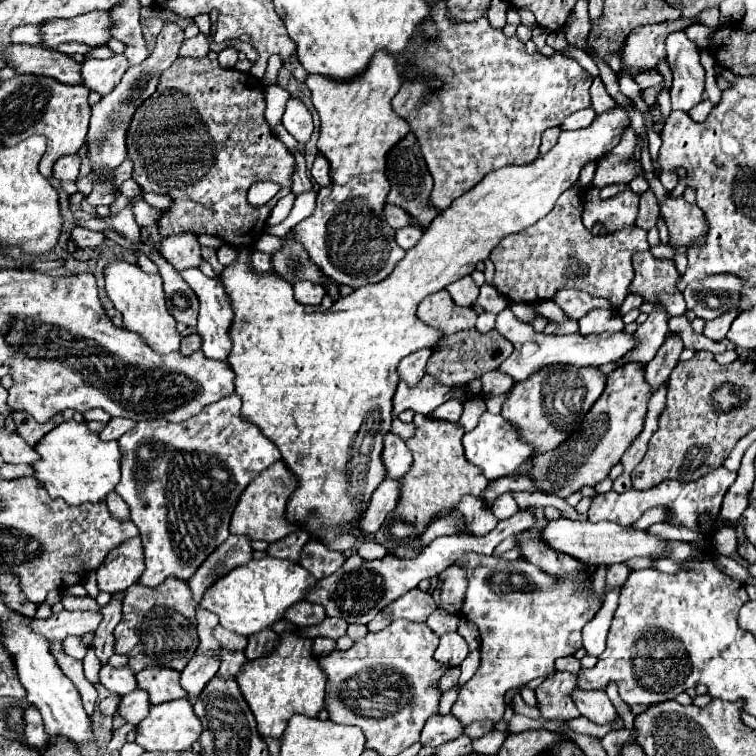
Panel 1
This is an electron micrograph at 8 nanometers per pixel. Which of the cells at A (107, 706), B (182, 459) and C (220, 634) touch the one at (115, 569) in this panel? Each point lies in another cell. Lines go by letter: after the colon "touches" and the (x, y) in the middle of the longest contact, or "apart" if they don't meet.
A: apart
B: touches (143, 557)
C: apart

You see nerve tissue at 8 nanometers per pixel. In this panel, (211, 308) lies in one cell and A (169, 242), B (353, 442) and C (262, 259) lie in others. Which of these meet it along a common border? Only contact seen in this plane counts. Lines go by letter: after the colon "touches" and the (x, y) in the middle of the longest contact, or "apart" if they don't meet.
A: touches (188, 267)
B: touches (232, 317)
C: apart

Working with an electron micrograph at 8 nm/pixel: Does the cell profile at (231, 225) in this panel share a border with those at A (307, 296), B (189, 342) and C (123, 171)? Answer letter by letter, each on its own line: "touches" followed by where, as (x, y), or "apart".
A: apart
B: apart
C: touches (132, 167)

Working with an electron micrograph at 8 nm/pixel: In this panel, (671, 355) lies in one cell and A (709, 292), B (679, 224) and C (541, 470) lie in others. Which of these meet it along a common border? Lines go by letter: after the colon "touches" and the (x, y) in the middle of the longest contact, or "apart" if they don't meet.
A: apart
B: apart
C: touches (647, 380)

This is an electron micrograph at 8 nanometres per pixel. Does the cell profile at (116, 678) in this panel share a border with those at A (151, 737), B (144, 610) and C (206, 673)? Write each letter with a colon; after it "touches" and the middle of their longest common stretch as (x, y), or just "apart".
A: apart
B: touches (131, 669)
C: apart

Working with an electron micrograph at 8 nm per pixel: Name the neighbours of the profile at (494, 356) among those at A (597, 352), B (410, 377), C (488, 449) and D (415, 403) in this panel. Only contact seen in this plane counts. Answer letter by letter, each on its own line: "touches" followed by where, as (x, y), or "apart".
A: touches (507, 340)
B: touches (427, 360)
C: apart
D: touches (436, 380)

